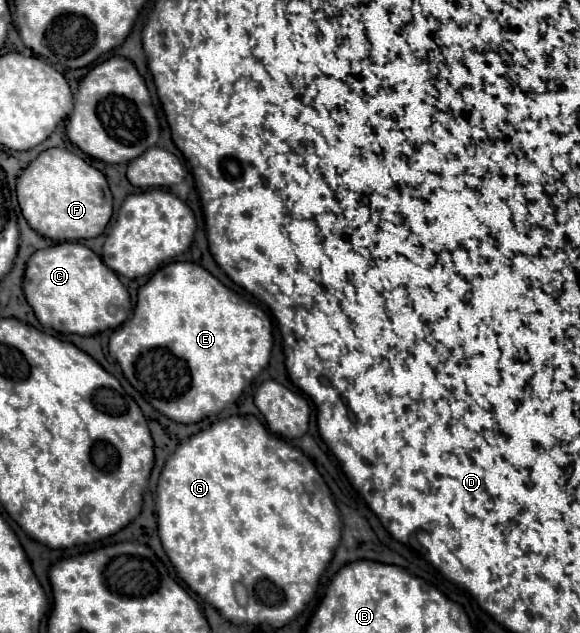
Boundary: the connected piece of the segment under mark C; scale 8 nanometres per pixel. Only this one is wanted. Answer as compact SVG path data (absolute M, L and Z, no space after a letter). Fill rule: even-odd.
M59 242L37 250L25 268L25 298L37 320L61 334L91 336L125 322L131 300L127 288L103 260L81 242Z

